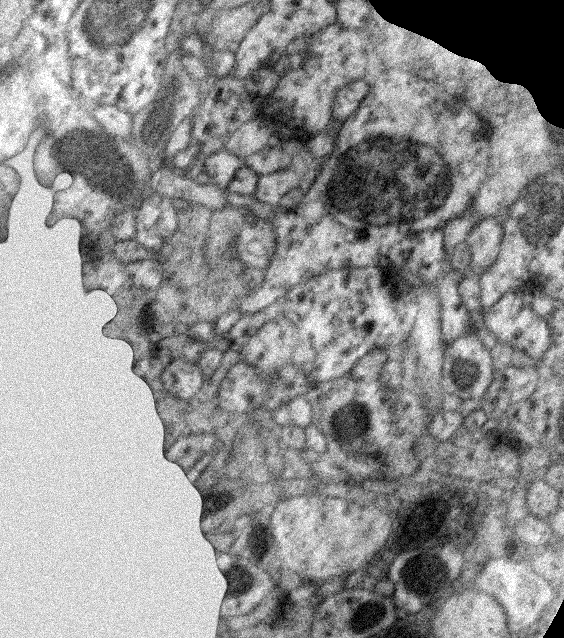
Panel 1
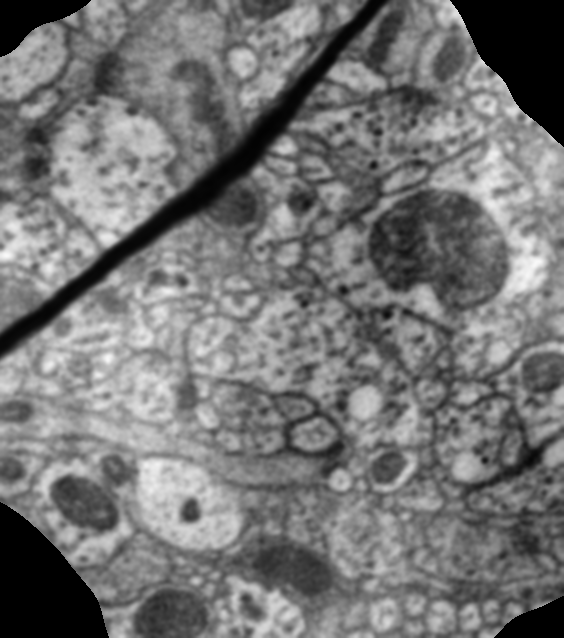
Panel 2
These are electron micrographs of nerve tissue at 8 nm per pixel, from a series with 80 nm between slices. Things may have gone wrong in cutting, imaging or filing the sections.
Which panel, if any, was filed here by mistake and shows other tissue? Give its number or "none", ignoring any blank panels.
none

